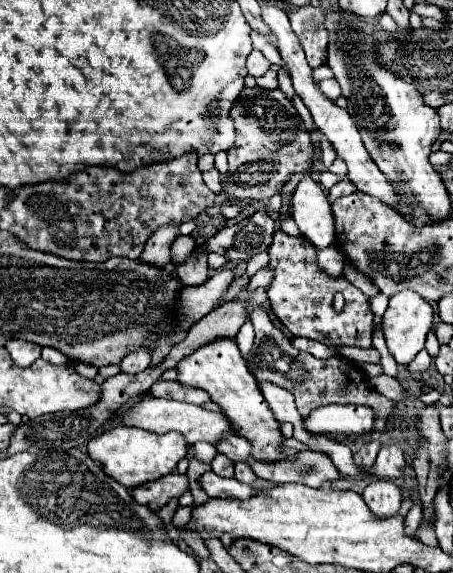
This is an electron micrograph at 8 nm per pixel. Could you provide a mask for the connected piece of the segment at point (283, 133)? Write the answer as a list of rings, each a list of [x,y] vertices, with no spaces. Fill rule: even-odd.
[[[260,86],[244,88],[230,108],[230,118],[236,124],[236,146],[228,150],[228,172],[222,182],[222,198],[230,202],[262,202],[272,194],[280,194],[292,174],[302,172],[314,156],[314,142],[304,124],[284,96],[282,90],[264,90]]]

